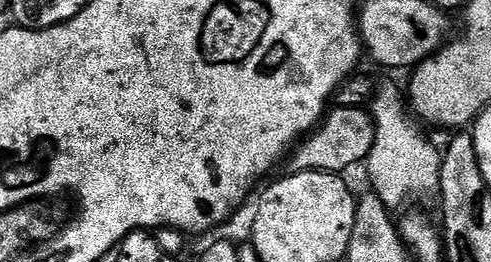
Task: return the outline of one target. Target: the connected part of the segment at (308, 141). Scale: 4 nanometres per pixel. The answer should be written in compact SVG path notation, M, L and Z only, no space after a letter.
M330 108L321 124L292 150L287 161L287 165L290 165L288 168L295 173L316 171L344 174L344 169L349 169L352 165L360 166L369 158L369 152L375 143L376 130L373 114L368 108Z

